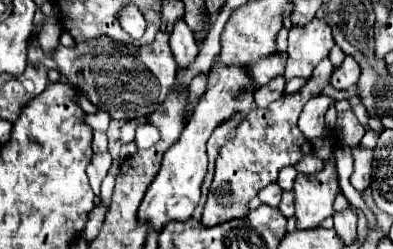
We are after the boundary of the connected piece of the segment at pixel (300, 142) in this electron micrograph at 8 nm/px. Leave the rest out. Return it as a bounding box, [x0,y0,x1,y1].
[202,57,334,227]

